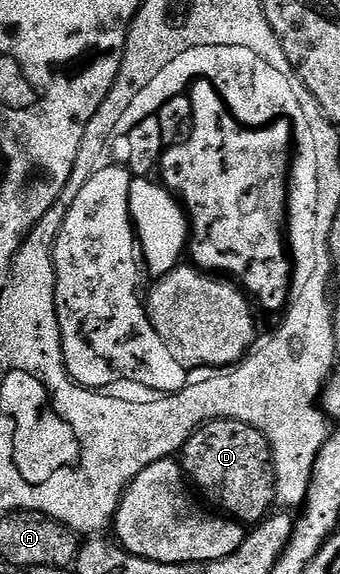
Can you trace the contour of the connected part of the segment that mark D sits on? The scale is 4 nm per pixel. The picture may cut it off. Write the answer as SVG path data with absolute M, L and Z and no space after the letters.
M222 419L207 422L183 445L181 464L188 482L196 490L199 488L216 505L212 505L216 510L244 526L258 525L272 512L271 505L276 504L271 448L251 425Z

